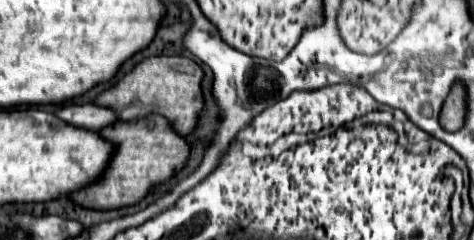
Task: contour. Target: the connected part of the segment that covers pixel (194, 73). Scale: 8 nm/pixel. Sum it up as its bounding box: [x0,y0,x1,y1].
[96,56,202,136]

